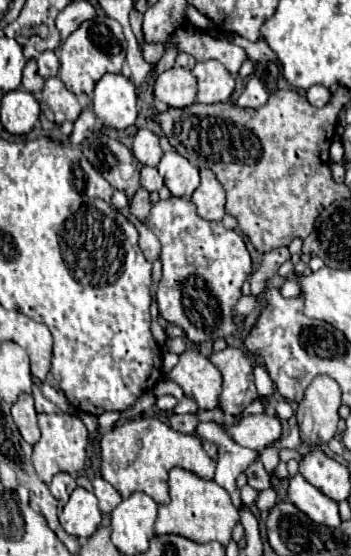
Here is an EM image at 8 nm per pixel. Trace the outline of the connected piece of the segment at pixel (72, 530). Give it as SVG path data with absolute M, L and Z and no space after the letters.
M76 487L60 515L60 523L64 531L78 539L86 539L98 529L100 521L102 517L100 517L96 495L82 487Z

